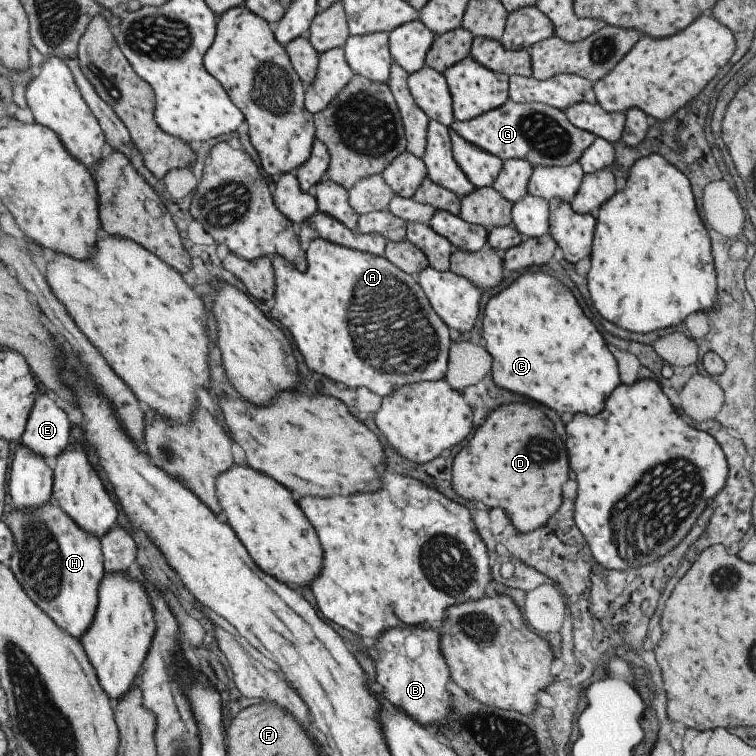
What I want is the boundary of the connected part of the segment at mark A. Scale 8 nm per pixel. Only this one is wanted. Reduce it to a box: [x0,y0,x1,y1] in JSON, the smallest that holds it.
[271,238,451,397]

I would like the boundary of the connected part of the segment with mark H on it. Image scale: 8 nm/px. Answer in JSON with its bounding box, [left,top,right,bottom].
[6,500,105,638]

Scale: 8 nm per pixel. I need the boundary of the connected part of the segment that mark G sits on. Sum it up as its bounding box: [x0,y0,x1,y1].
[449,99,597,166]

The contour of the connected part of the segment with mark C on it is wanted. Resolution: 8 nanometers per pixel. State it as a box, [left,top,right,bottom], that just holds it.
[482,270,618,414]

